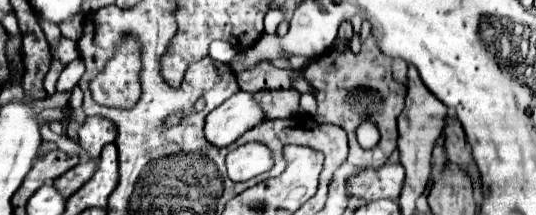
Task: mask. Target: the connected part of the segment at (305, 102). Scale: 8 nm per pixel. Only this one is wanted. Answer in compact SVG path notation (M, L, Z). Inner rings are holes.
M302 93L300 95L300 103L298 112L300 114L307 114L314 116L317 110L317 102L312 95L308 95L308 93Z

